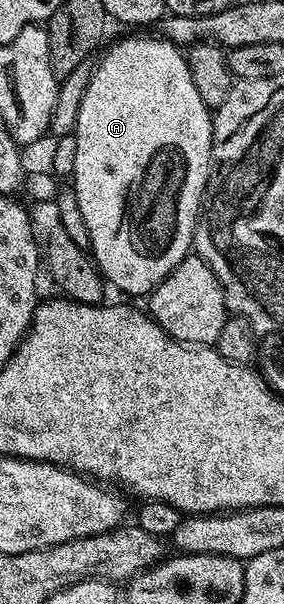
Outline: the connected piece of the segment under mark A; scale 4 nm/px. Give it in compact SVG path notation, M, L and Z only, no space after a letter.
M162 36L156 37L123 37L91 70L91 78L89 79L89 87L85 87L85 99L81 99L81 111L77 115L77 123L75 124L74 137L77 139L77 163L75 164L75 172L73 174L73 188L77 195L77 203L81 207L81 215L85 215L85 227L89 227L89 239L91 240L90 256L99 267L103 280L108 286L116 285L123 293L132 293L140 299L146 298L152 291L156 289L169 275L169 271L173 271L173 267L177 267L177 263L181 263L181 259L185 259L192 252L193 242L195 240L195 223L199 219L199 206L203 203L203 190L207 188L207 178L211 175L211 123L213 120L212 110L207 108L207 104L201 99L201 95L197 95L197 86L193 83L193 75L189 75L189 67L187 66L187 58L184 50L180 46L173 44L172 41L164 39Z

